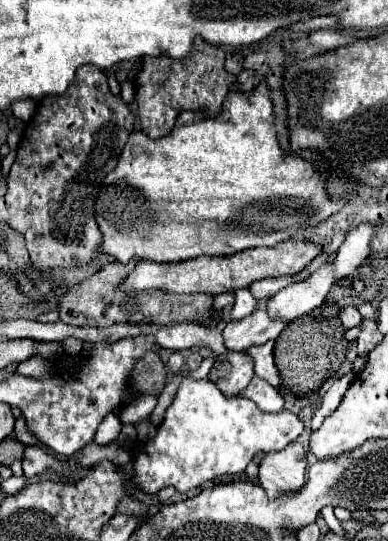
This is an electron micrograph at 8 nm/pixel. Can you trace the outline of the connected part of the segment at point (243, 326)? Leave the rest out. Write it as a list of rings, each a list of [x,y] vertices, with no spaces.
[[[258,307],[248,317],[228,323],[224,329],[224,341],[232,351],[244,351],[252,345],[264,345],[268,339],[276,339],[290,321],[274,321],[268,317],[266,307]]]

